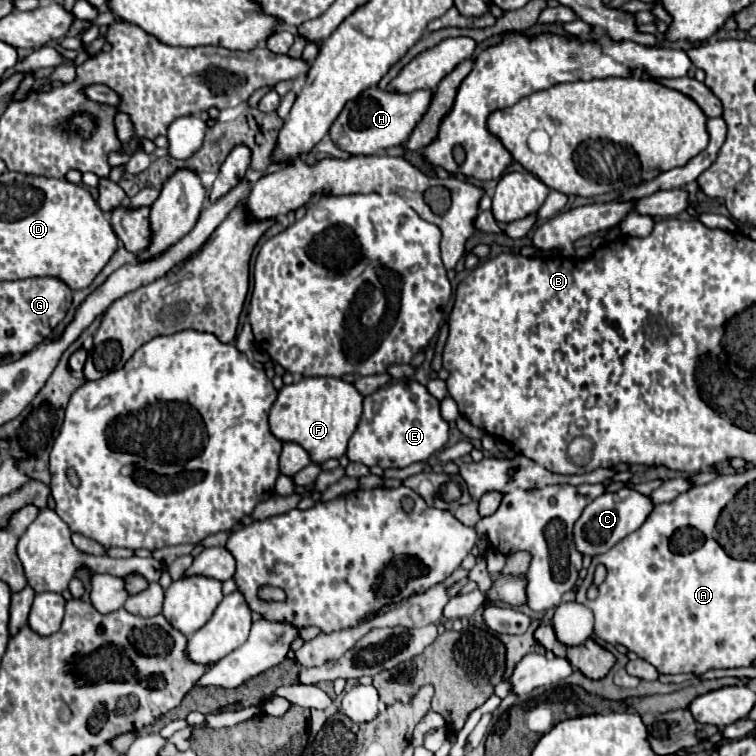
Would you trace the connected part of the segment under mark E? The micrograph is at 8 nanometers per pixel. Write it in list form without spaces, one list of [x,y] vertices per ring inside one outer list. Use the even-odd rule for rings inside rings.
[[[400,381],[390,387],[382,387],[376,393],[368,395],[364,399],[364,413],[358,423],[358,429],[354,431],[350,443],[348,443],[348,459],[356,463],[364,463],[368,467],[380,465],[382,469],[388,467],[408,467],[416,461],[426,461],[430,455],[440,451],[448,441],[448,423],[440,417],[438,399],[434,399],[424,385],[418,381]]]

